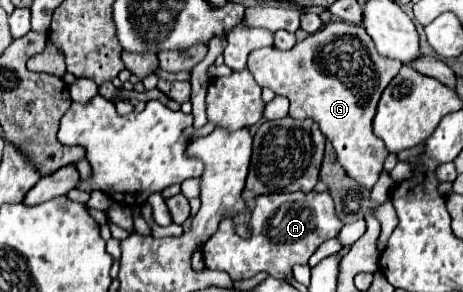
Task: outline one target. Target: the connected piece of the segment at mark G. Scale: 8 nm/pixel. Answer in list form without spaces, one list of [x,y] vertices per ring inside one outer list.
[[[329,22],[287,52],[267,46],[255,50],[249,58],[249,70],[257,84],[271,88],[279,96],[287,96],[291,102],[289,116],[313,118],[333,144],[337,160],[347,176],[367,190],[375,186],[387,158],[387,148],[373,134],[371,120],[381,92],[397,76],[401,66],[401,62],[383,58],[377,52],[363,26],[349,22]]]

